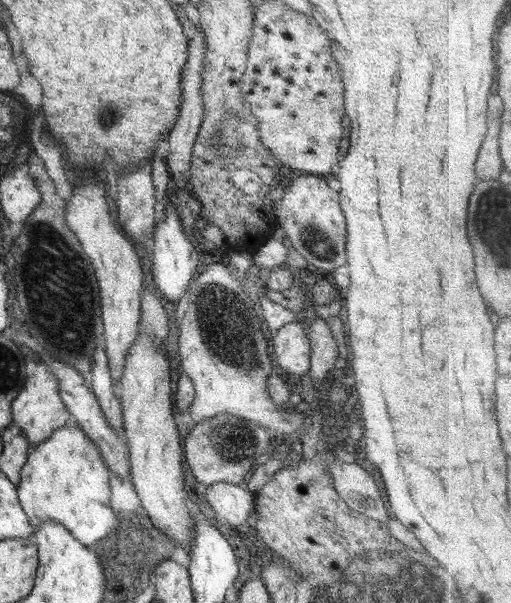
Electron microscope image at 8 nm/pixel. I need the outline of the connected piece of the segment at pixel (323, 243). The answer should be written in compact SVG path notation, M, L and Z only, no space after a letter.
M301 174L291 180L287 192L277 201L275 219L278 228L284 230L285 239L307 259L313 270L324 273L347 266L346 219L341 210L337 190L329 188L323 178Z

